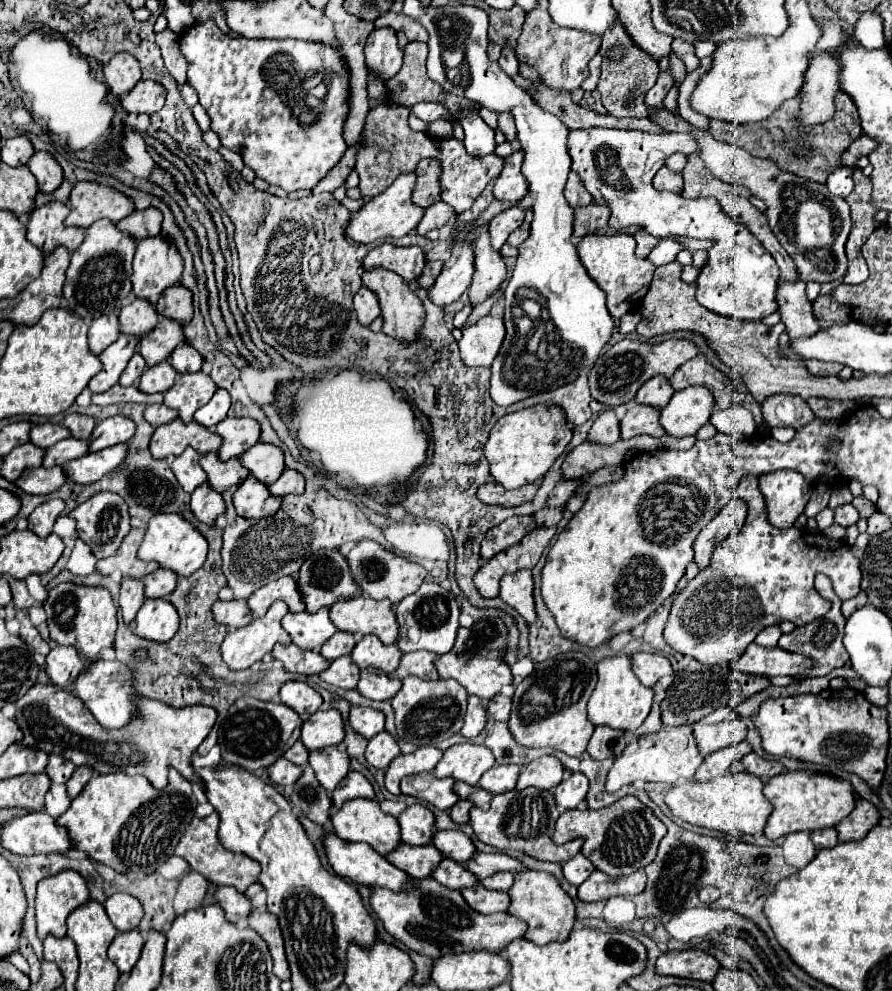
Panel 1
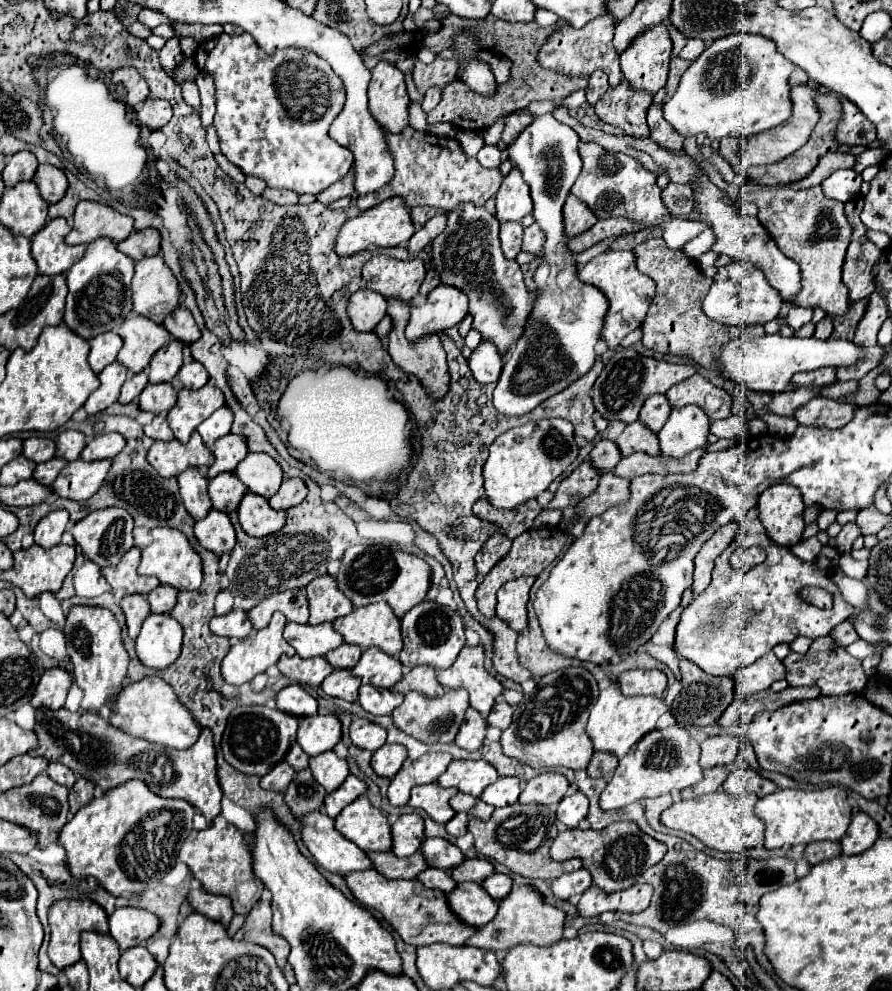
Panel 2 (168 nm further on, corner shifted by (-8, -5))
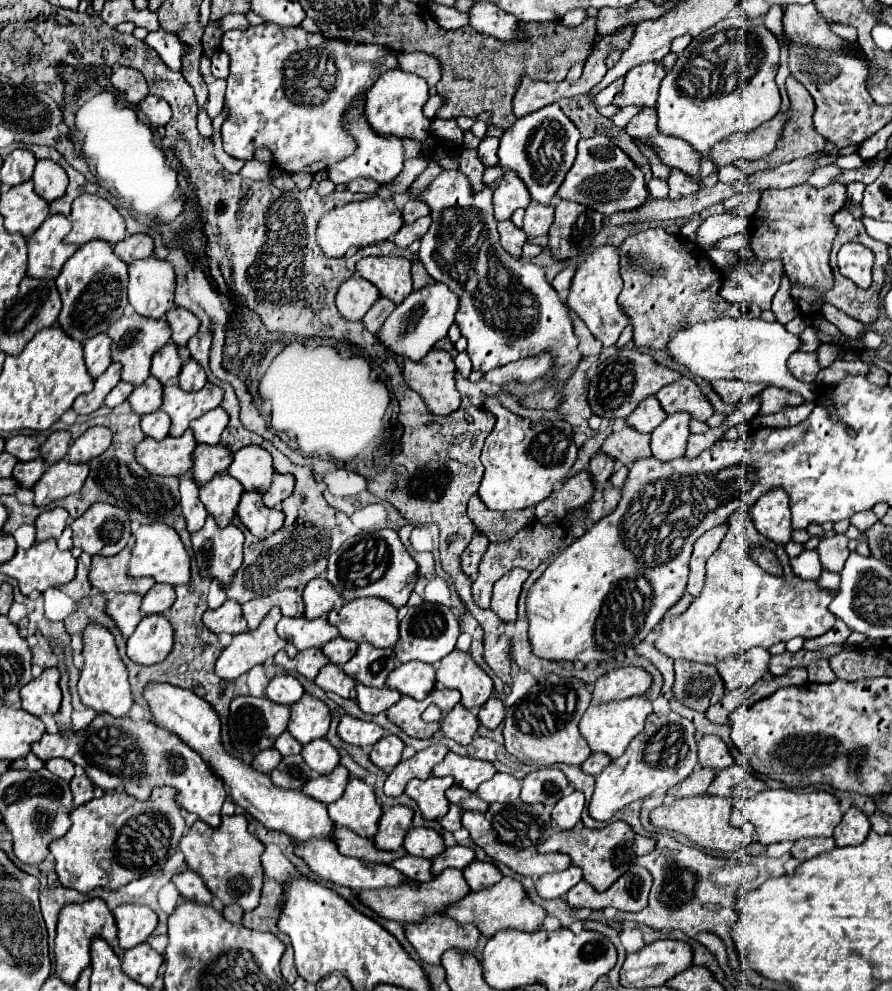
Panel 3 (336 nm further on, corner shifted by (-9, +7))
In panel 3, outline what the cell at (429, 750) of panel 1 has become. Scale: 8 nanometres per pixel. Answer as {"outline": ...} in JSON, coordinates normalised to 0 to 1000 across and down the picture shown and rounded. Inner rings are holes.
{"outline":[[[485,751],[485,753],[467,759],[463,765],[450,767],[436,779],[436,783],[432,787],[432,801],[434,803],[450,803],[461,785],[472,785],[472,787],[481,785],[485,779],[485,773],[492,771],[501,759],[503,759],[503,755],[499,755],[497,751]]]}

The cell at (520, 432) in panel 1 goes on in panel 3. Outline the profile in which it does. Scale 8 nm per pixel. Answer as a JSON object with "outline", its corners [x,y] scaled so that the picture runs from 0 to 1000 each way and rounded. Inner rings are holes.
{"outline":[[[557,404],[546,406],[546,412],[555,418],[557,428],[546,440],[539,456],[544,478],[535,498],[550,515],[584,515],[600,511],[618,498],[622,488],[633,484],[638,472],[647,464],[642,432],[633,424],[593,426],[564,412]]]}

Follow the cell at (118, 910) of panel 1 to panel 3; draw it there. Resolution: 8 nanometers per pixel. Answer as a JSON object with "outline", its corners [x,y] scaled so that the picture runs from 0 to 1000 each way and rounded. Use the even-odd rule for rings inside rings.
{"outline":[[[138,912],[127,918],[127,924],[131,932],[131,947],[136,959],[163,951],[176,934],[176,922],[167,914]]]}

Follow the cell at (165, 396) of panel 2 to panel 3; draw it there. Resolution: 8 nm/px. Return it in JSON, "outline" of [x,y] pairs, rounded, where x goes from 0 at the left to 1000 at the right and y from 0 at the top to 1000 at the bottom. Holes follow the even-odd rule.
{"outline":[[[167,379],[167,383],[163,383],[147,396],[145,400],[147,414],[156,420],[174,416],[180,412],[180,400],[183,400],[183,387],[174,379]]]}

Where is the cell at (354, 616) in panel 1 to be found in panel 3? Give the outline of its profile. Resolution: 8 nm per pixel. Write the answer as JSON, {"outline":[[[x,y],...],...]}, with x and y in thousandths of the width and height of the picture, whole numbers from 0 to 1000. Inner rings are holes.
{"outline":[[[414,601],[414,603],[400,603],[389,607],[382,616],[373,616],[369,620],[369,628],[376,630],[385,644],[398,646],[398,648],[414,648],[420,654],[438,654],[443,652],[443,646],[447,644],[447,626],[445,626],[445,614],[436,609],[434,605]]]}

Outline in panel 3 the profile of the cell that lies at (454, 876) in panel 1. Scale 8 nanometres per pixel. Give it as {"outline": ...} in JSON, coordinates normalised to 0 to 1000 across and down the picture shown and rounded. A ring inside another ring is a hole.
{"outline":[[[454,864],[447,866],[443,870],[438,870],[441,876],[445,876],[447,880],[452,880],[454,884],[470,888],[470,890],[481,890],[485,888],[485,880],[483,880],[483,868],[479,866],[470,866],[470,864]]]}

